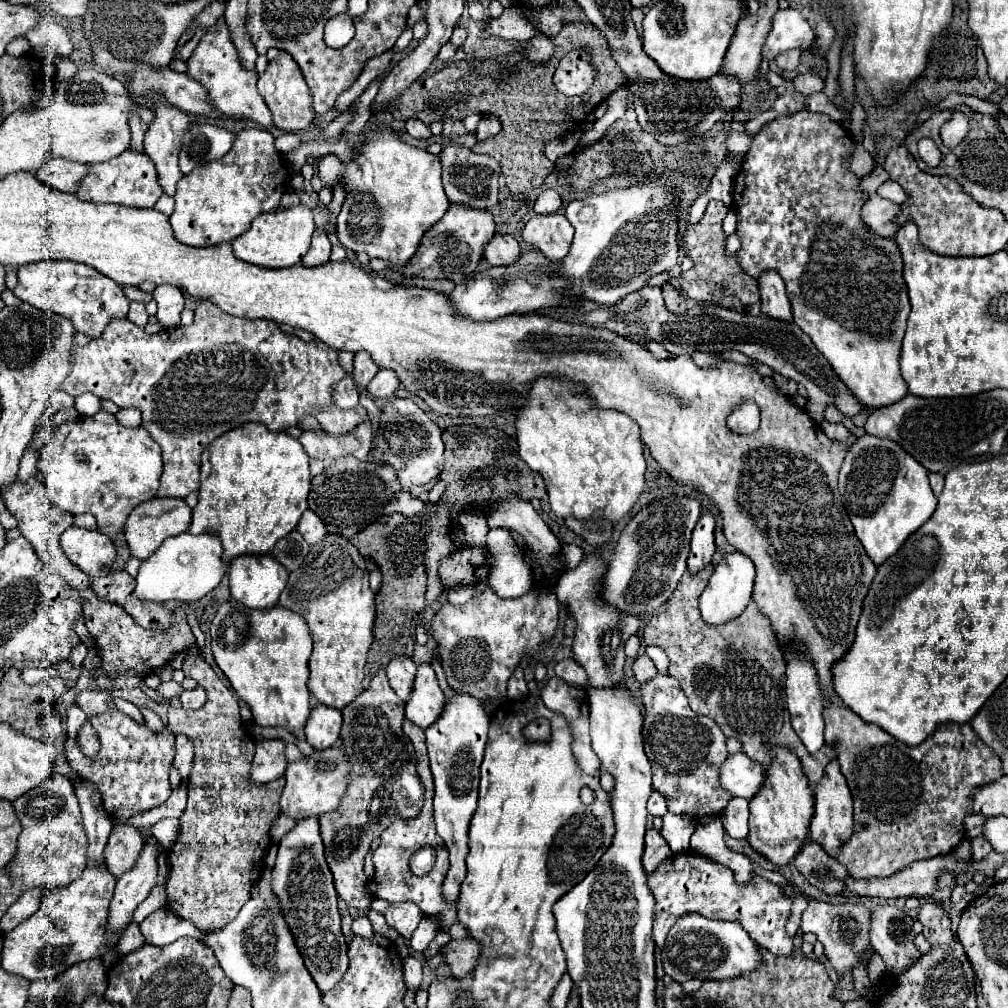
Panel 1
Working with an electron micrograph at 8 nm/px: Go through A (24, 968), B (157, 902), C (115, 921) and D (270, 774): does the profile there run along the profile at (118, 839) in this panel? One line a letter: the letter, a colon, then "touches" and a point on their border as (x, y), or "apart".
A: touches (110, 872)
B: apart
C: touches (135, 860)
D: apart

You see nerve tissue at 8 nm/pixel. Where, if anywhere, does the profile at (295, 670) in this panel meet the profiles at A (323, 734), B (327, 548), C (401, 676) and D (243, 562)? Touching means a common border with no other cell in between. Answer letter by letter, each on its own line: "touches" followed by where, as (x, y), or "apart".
A: touches (307, 719)
B: touches (312, 643)
C: apart
D: touches (252, 607)

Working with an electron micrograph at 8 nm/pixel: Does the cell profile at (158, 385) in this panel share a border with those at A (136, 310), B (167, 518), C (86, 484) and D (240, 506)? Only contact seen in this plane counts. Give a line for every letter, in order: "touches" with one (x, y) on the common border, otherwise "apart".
A: touches (133, 322)
B: touches (170, 496)
C: touches (161, 454)
D: touches (228, 431)

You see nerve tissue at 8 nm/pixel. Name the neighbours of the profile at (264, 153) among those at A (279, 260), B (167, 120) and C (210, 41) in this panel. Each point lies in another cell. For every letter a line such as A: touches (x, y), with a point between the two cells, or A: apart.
A: touches (253, 219)
B: touches (176, 185)
C: touches (261, 126)

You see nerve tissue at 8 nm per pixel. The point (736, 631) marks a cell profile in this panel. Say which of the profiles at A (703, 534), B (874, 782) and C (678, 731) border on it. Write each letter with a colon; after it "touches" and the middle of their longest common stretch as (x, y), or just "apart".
A: touches (699, 570)
B: touches (830, 746)
C: touches (691, 706)

